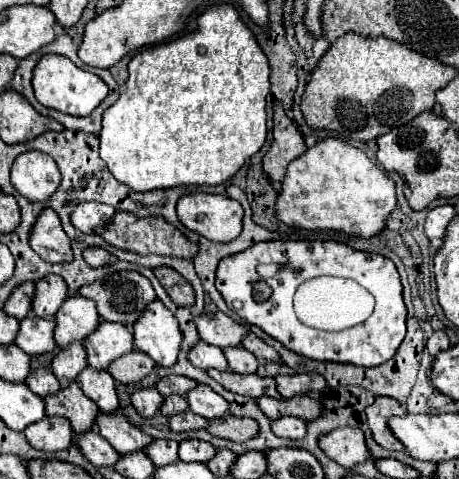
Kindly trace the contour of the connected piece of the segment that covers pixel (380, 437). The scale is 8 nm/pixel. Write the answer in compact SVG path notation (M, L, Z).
M376 398L374 404L368 406L368 410L366 410L368 426L372 430L374 440L382 448L404 452L404 444L392 434L392 430L388 430L388 418L404 416L404 414L406 414L406 410L394 398Z

